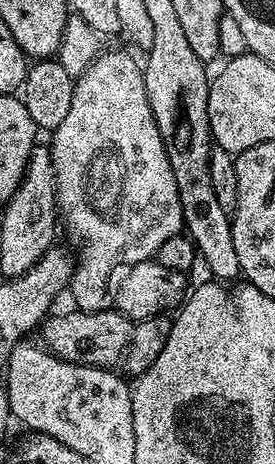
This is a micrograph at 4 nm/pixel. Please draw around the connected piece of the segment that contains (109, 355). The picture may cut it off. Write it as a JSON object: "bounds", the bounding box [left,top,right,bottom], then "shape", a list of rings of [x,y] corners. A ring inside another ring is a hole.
{"bounds":[38,309,133,369],"shape":[[[71,309],[65,315],[52,313],[43,320],[38,335],[41,335],[43,346],[60,359],[71,363],[85,363],[91,367],[112,369],[123,360],[125,351],[130,345],[133,320],[126,318],[120,311],[105,309],[86,311]]]}

